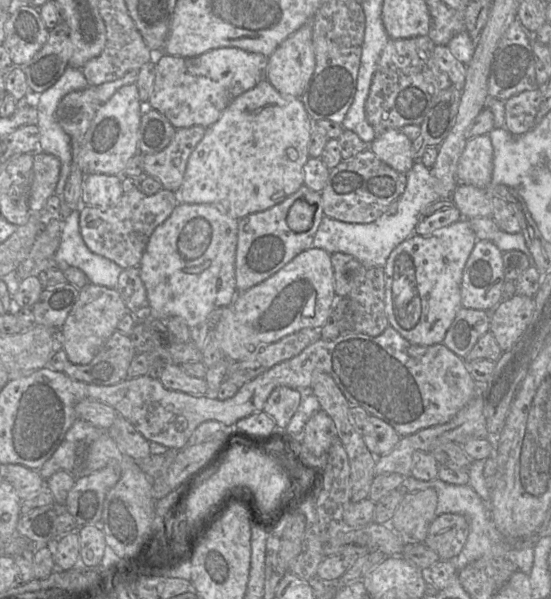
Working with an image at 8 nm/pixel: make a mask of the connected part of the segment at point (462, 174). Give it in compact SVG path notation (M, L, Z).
M489 135L469 139L457 168L459 184L487 189L492 180L493 147Z

